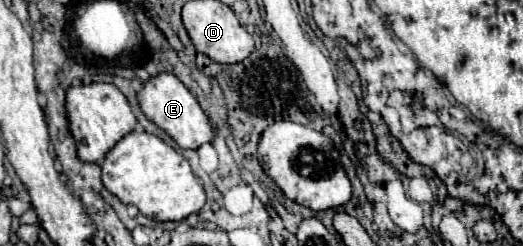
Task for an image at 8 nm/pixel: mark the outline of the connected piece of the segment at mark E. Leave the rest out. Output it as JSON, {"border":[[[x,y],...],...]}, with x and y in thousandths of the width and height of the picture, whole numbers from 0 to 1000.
{"border":[[[321,293],[291,309],[272,341],[272,366],[260,382],[268,407],[268,439],[283,488],[291,488],[302,520],[310,520],[344,602],[379,602],[394,577],[405,577],[405,504],[390,447],[382,439],[379,407],[359,374],[359,358]]]}

